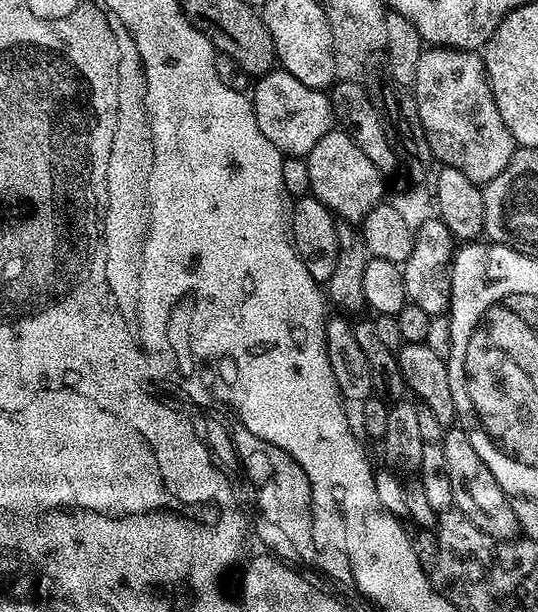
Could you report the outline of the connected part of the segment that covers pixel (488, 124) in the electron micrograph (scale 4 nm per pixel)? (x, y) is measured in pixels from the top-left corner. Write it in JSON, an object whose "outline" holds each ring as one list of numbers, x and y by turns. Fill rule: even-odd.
{"outline":[[445,46,423,49,420,65,416,68,412,97,430,145,431,155,441,165,460,168,460,172,464,172,468,180,479,184,496,180,496,176,500,176,500,172,508,168,516,143,512,132,508,132,508,124,504,124,504,116,500,116,500,108,496,108,481,53,472,50,448,50]]}

